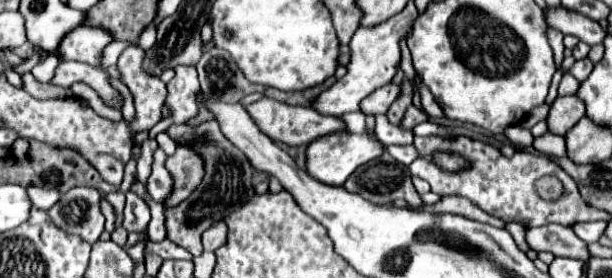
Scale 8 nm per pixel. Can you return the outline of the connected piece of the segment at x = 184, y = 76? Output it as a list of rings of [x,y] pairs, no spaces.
[[[178,65],[174,79],[166,85],[168,97],[164,107],[170,111],[160,123],[150,129],[150,139],[154,139],[160,131],[166,131],[170,125],[180,125],[186,119],[196,115],[196,95],[198,95],[198,73],[194,65]]]

